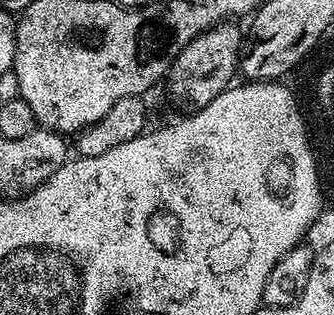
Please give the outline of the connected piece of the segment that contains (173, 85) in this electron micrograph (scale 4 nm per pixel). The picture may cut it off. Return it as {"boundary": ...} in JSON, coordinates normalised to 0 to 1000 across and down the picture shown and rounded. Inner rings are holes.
{"boundary":[[[659,73],[623,102],[602,105],[554,143],[548,162],[509,206],[497,241],[512,327],[542,362],[566,365],[605,349],[674,286],[710,235],[719,206],[725,121],[695,73]]]}

